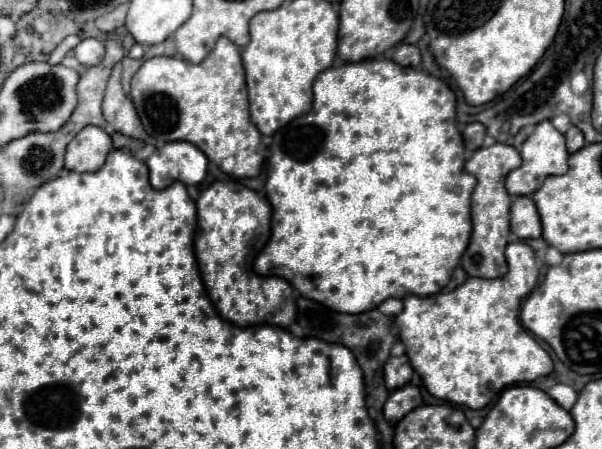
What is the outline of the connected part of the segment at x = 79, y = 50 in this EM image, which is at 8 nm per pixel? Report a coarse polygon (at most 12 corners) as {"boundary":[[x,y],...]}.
{"boundary":[[83,39],[75,49],[75,59],[93,67],[103,59],[105,43]]}

